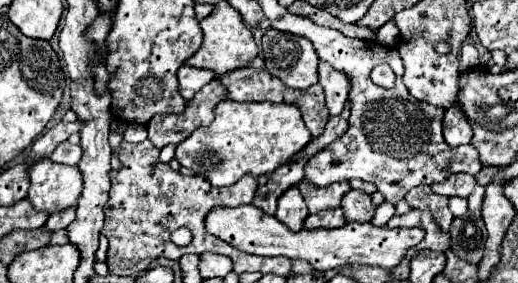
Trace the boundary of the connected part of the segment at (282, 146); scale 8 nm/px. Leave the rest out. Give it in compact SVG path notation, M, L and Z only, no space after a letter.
M221 100L215 108L215 120L193 132L189 140L177 146L175 158L181 166L205 176L213 186L231 186L241 176L271 174L287 164L297 152L311 142L301 112L295 104L285 102L231 102Z

